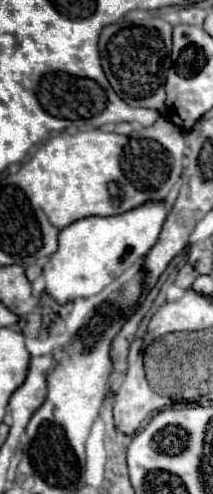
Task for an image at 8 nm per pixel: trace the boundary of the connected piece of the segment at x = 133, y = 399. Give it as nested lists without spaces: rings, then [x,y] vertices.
[[[129,368],[113,404],[115,426],[133,436],[153,412],[169,404],[173,404],[169,398],[157,396],[149,388],[143,368]]]

